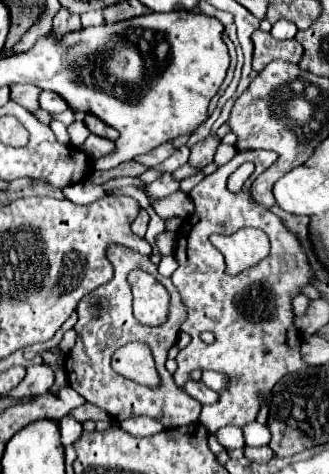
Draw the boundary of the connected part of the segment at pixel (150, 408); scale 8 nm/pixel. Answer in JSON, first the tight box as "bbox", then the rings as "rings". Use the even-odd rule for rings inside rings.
{"bbox":[64,243,202,429],"rings":[[[116,243],[108,247],[106,255],[114,267],[112,281],[94,289],[92,293],[84,295],[76,307],[78,321],[76,321],[74,329],[78,333],[78,339],[76,339],[74,349],[66,355],[66,361],[64,361],[64,369],[68,373],[70,387],[76,389],[88,403],[104,409],[116,421],[124,421],[124,419],[130,419],[136,415],[146,415],[146,417],[160,421],[166,429],[196,423],[200,417],[202,405],[196,399],[192,399],[188,393],[182,393],[182,389],[174,383],[172,375],[164,367],[166,357],[168,357],[168,349],[176,343],[178,333],[180,333],[180,325],[186,319],[186,309],[182,309],[182,301],[178,297],[178,291],[174,289],[170,277],[162,277],[158,273],[158,267],[150,261],[148,255],[142,255],[130,247],[116,245]],[[134,269],[142,269],[142,271],[154,275],[170,293],[170,313],[168,313],[166,323],[162,323],[158,327],[146,327],[134,319],[132,301],[130,301],[130,285],[126,279],[128,273]],[[130,341],[144,341],[152,349],[158,375],[160,375],[160,379],[164,379],[164,393],[152,393],[148,387],[132,383],[130,379],[118,375],[110,367],[110,359],[112,359],[114,351]]]}

